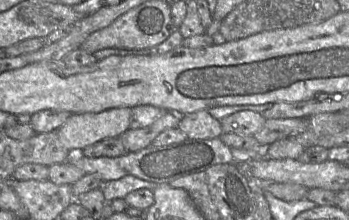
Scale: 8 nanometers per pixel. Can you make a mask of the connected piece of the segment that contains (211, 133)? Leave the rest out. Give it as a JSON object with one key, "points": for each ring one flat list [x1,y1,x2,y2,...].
{"points":[[207,110,182,115,177,128,187,139,214,139,224,133,220,121]]}

